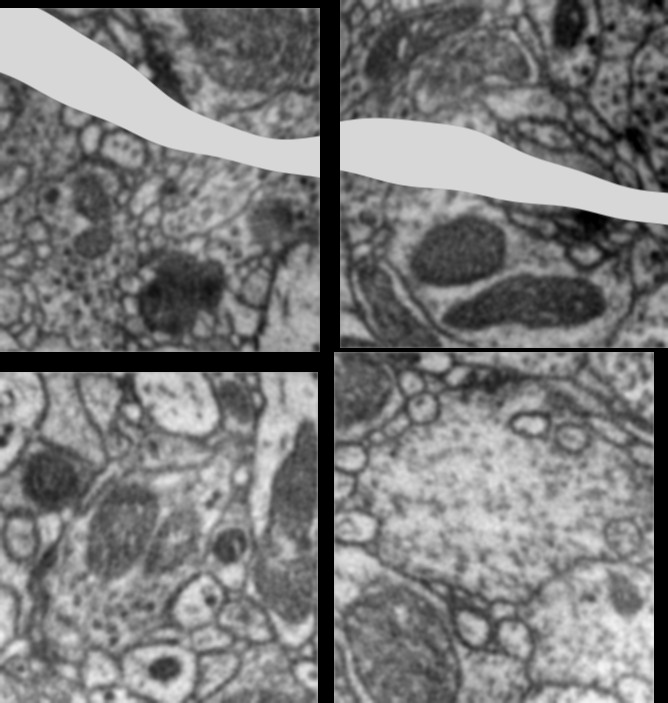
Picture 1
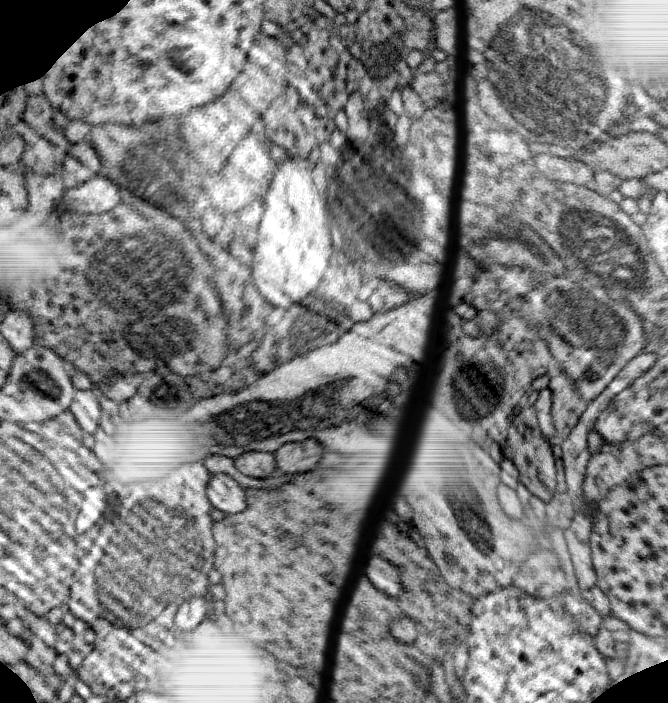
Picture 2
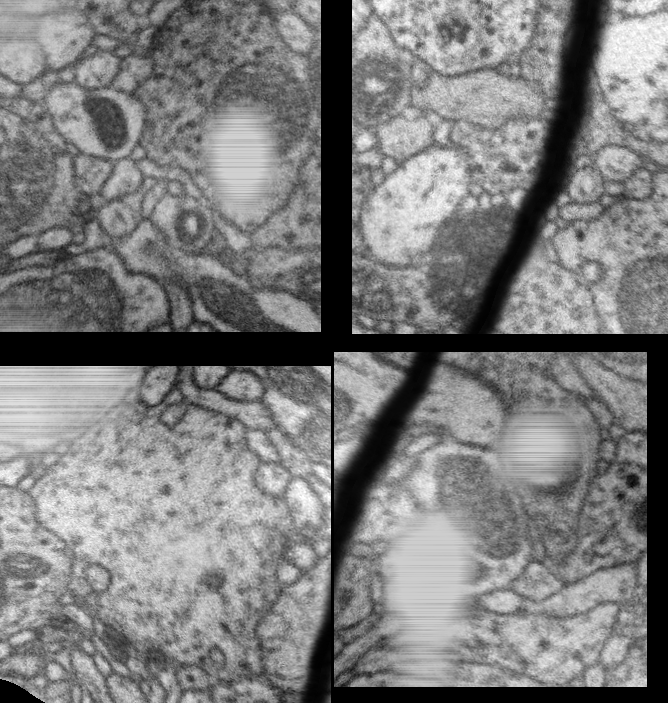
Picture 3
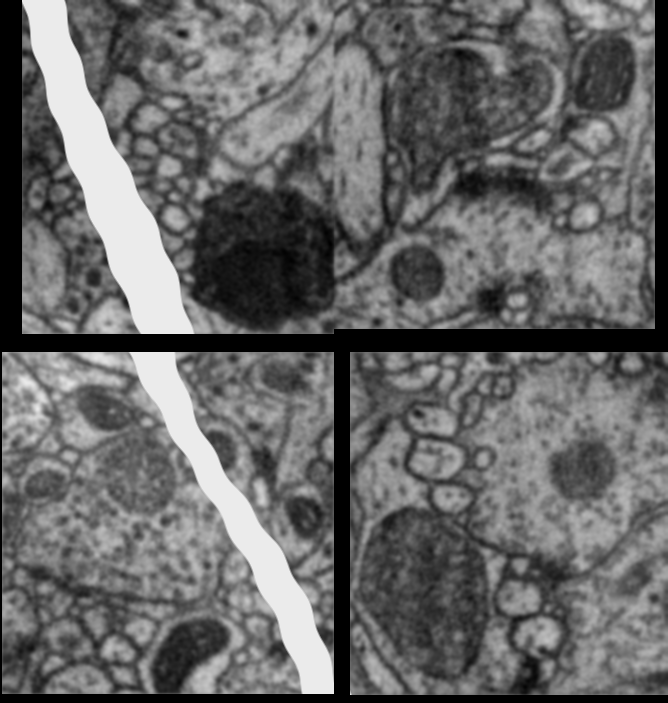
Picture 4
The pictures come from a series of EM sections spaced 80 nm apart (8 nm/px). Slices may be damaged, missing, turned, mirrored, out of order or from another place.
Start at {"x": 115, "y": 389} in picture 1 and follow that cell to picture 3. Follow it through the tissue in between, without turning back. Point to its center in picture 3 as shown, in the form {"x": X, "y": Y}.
{"x": 399, "y": 139}

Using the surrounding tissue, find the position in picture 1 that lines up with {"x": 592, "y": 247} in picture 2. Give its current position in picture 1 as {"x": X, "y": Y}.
{"x": 394, "y": 59}

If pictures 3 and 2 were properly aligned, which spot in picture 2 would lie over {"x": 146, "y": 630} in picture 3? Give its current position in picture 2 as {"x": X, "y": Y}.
{"x": 399, "y": 685}

